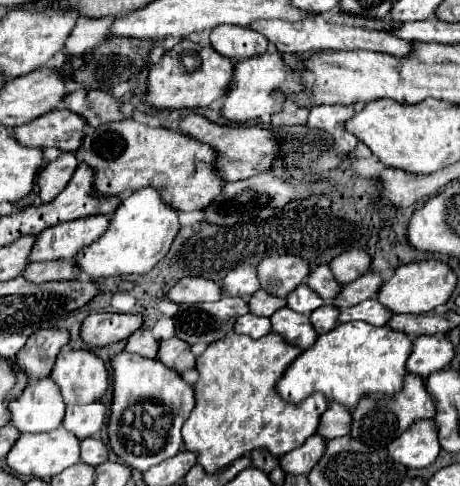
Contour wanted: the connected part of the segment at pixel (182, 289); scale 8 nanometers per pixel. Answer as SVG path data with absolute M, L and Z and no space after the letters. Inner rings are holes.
M185 276L169 292L167 298L175 304L197 304L197 302L215 302L221 298L221 288L213 280L203 276Z

